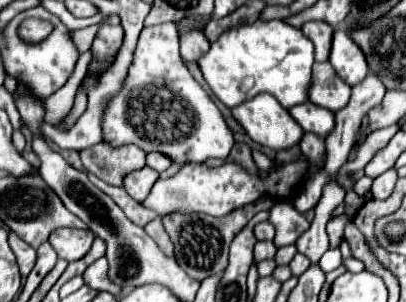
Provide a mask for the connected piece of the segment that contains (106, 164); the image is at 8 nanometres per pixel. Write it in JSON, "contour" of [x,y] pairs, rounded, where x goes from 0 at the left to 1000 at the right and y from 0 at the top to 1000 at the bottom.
{"contour":[[[264,470],[209,490],[195,517],[214,570],[229,570],[273,616],[298,616],[308,570],[352,556],[357,543],[357,510],[342,483],[264,483]]]}

